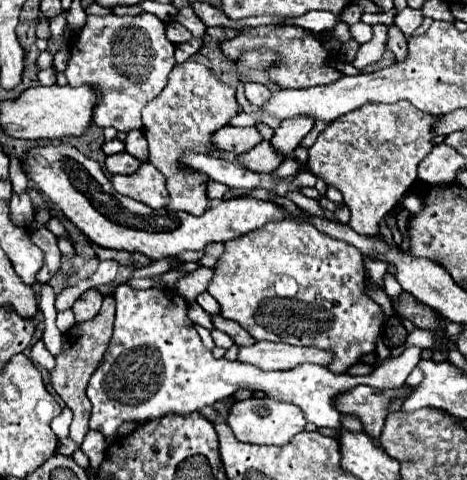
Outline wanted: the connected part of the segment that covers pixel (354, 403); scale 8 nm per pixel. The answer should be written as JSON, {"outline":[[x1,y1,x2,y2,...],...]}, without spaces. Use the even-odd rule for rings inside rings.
{"outline":[[361,385,361,387,353,387,351,391,345,391,343,395,339,395,339,399,335,401,335,409,339,413,357,415,363,421,363,425,373,441,379,443,378,437,381,435,381,427,385,425,389,401,397,395,407,397,409,393,411,393,411,389,381,391,381,389,375,389,369,385]]}

